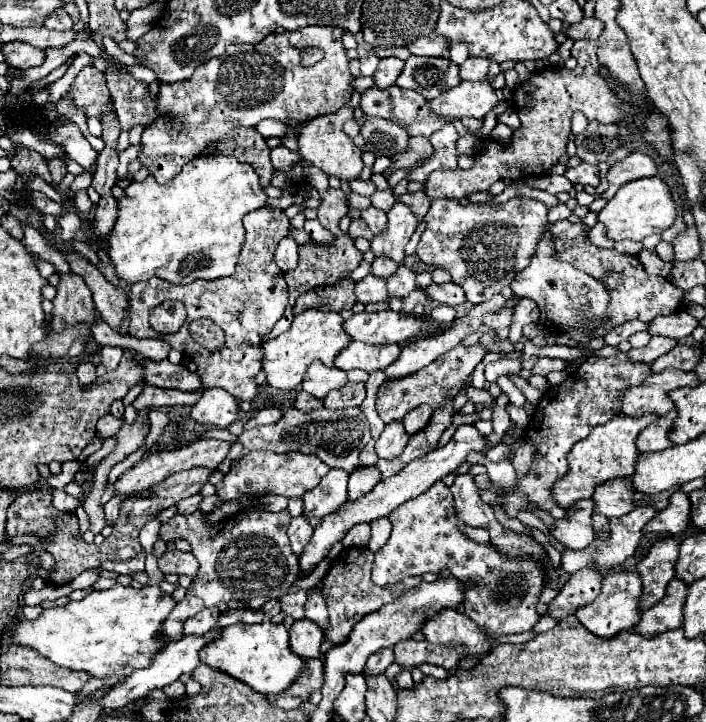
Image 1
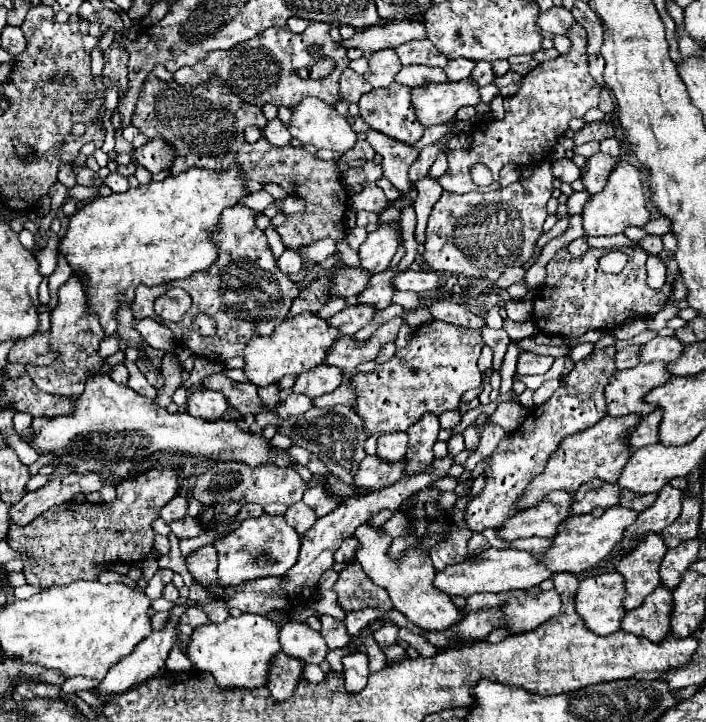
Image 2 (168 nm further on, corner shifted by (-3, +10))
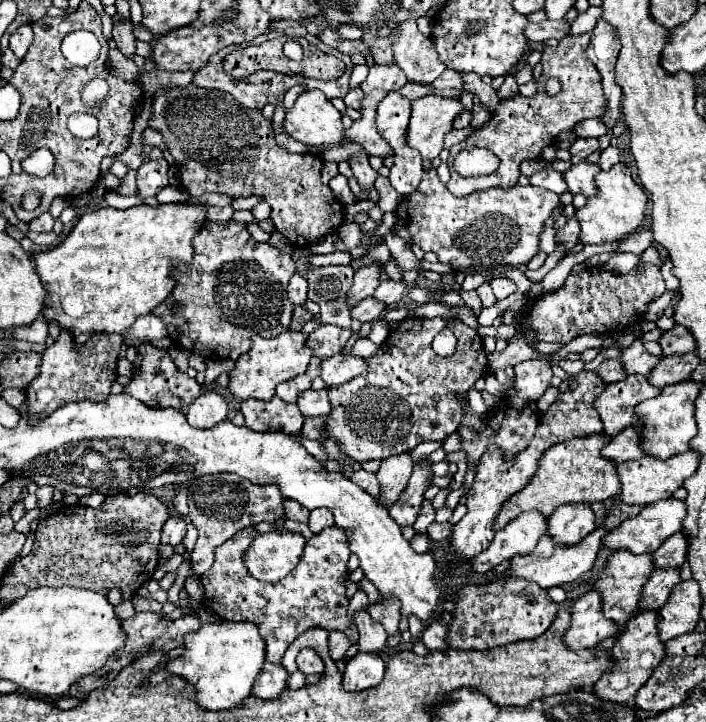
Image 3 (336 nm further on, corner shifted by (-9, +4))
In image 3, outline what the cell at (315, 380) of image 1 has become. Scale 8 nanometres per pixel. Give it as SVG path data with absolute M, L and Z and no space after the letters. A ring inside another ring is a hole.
M329 388L301 392L299 400L297 400L297 406L301 408L303 416L327 416L331 412Z

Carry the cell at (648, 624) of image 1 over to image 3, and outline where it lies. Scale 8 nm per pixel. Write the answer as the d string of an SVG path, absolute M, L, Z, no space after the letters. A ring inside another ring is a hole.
M645 610L639 616L633 616L633 620L625 624L621 636L617 636L617 642L611 648L611 656L615 658L613 664L615 668L613 672L605 672L605 676L601 676L601 680L593 686L593 692L603 700L629 702L637 694L637 690L647 682L651 672L665 658L665 644L659 640L659 630L657 630L657 612Z

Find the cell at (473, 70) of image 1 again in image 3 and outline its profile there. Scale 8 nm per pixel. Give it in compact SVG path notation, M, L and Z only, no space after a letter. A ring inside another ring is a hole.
M445 70L435 82L433 82L433 86L437 88L437 90L445 90L445 88L457 88L457 90L463 90L463 76L461 76L461 72L455 72L455 70Z

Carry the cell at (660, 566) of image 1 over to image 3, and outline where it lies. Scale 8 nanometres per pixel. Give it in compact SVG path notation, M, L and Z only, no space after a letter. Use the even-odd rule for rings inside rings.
M619 550L609 558L607 568L599 574L595 588L603 596L603 614L617 624L625 624L637 610L639 610L639 598L643 592L643 586L649 582L651 572L655 570L653 554L639 554L635 556L629 550Z

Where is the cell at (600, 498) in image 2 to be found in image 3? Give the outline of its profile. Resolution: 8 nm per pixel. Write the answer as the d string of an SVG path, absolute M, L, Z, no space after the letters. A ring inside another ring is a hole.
M579 502L555 508L555 512L549 516L547 534L551 534L559 544L577 544L585 538L585 534L593 532L593 528L591 504Z

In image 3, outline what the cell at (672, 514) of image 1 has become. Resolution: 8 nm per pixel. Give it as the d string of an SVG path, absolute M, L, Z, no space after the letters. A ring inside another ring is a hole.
M667 498L667 500L645 506L639 512L639 516L625 520L619 528L611 530L605 536L605 546L611 550L631 550L635 554L655 552L665 542L665 538L669 538L671 534L675 534L677 530L683 528L683 520L685 520L685 502L677 500L677 498Z

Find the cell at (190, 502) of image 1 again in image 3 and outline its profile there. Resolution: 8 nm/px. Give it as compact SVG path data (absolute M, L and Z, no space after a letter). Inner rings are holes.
M173 514L173 516L165 522L165 526L163 526L161 542L163 542L163 544L177 546L177 544L183 540L185 532L187 532L187 522L185 522L185 518L181 518L181 516Z

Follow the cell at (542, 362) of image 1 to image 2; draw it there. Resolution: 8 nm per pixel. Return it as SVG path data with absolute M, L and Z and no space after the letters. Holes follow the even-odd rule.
M521 352L517 360L517 376L527 374L545 374L553 364L551 356L539 356L533 352Z

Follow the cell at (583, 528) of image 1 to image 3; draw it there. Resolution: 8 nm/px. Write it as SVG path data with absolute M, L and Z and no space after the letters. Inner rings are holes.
M537 510L523 512L495 534L491 546L471 560L471 568L479 574L485 574L503 560L511 560L513 556L533 552L539 538L547 530L547 518L549 516Z

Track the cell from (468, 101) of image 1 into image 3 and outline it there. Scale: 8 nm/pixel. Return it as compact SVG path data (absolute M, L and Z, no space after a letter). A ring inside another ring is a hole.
M423 96L413 102L409 120L407 144L421 152L423 158L433 160L443 150L443 136L453 128L453 120L463 112L457 98Z

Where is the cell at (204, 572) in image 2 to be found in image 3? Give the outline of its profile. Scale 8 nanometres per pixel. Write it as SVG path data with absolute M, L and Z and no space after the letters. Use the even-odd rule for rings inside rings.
M329 526L319 534L313 534L301 558L301 564L285 576L285 580L277 584L261 584L243 566L245 548L251 544L251 536L255 536L255 528L243 528L217 548L215 562L199 580L203 584L203 604L225 620L235 622L253 622L259 626L265 642L267 642L267 660L273 664L281 664L281 658L289 644L307 628L325 628L325 630L341 630L349 636L349 640L357 642L357 626L347 618L347 596L345 596L345 578L347 578L347 560L349 560L349 540L347 532Z

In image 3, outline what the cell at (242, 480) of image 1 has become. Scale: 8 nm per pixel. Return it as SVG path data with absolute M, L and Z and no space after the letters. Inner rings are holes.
M213 474L201 476L187 484L189 488L189 520L197 526L199 538L191 552L191 570L201 576L213 566L213 550L221 546L225 540L235 536L237 530L247 526L257 526L259 522L273 522L283 516L285 496L275 484L253 484L237 474Z

